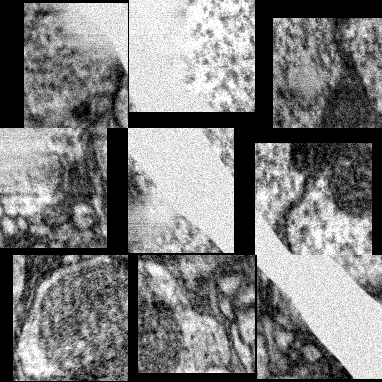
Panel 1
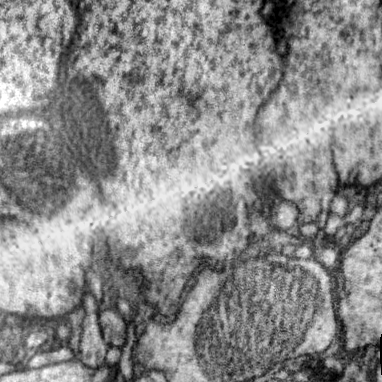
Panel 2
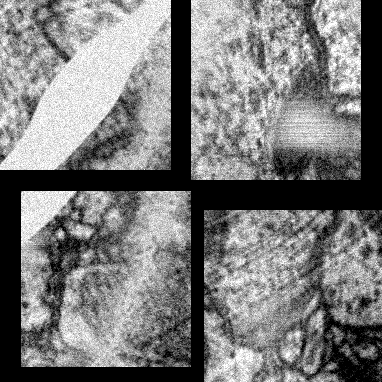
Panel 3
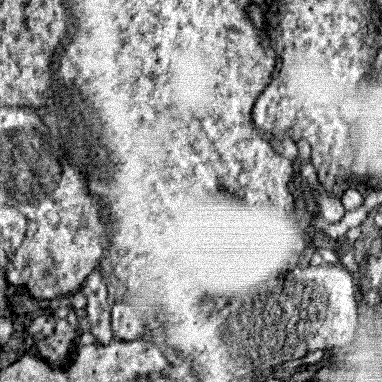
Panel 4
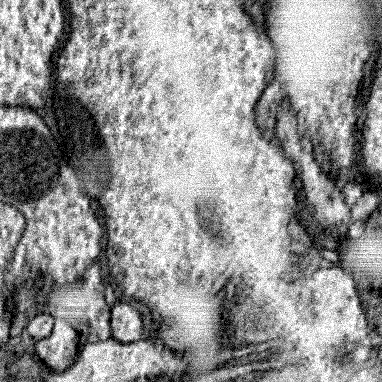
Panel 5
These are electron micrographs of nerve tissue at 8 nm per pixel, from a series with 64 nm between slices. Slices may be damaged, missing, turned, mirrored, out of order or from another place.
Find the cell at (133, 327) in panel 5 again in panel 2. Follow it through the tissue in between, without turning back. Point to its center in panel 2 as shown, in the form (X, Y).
(112, 327)

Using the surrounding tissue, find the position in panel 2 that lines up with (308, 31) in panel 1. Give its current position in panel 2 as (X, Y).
(107, 15)

